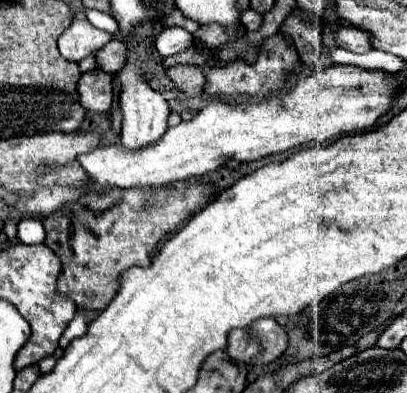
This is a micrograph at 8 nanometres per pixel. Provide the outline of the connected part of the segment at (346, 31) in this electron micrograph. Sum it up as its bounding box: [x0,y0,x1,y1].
[336,26,372,52]

